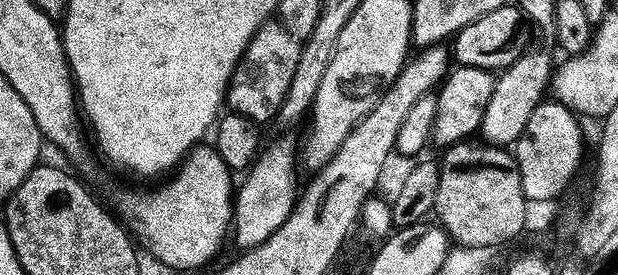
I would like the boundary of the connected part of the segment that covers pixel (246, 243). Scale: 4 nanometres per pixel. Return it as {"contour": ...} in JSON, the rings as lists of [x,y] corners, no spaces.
{"contour":[[[278,141],[267,148],[254,162],[252,168],[245,174],[246,182],[242,190],[237,190],[234,201],[234,223],[232,226],[232,241],[239,245],[239,250],[249,251],[259,249],[294,213],[294,207],[299,200],[299,190],[294,190],[294,164],[299,164],[300,153],[294,150],[290,141]]]}

